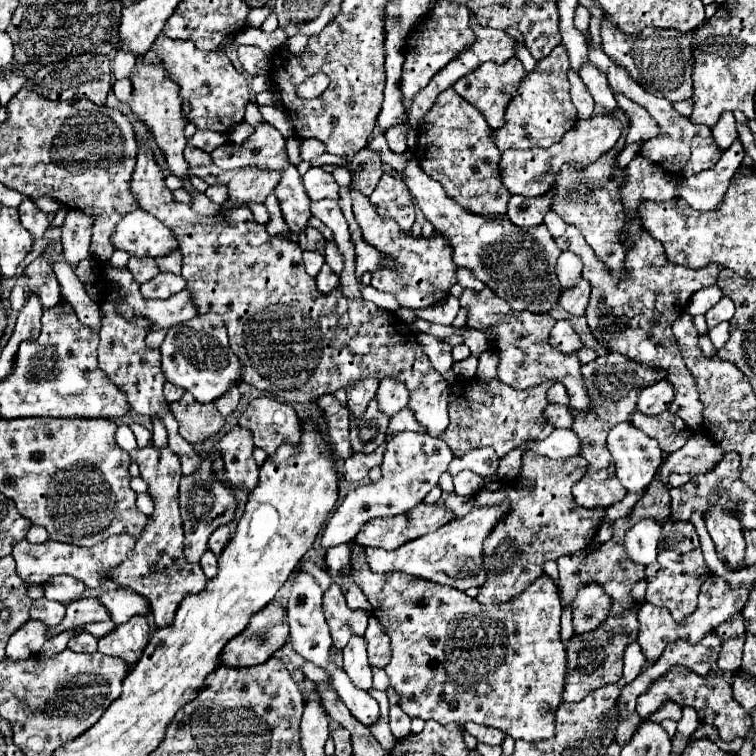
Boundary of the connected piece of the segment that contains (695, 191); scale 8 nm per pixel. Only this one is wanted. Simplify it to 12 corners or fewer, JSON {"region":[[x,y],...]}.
{"region":[[735,141],[712,167],[682,179],[678,197],[716,209],[744,155]]}

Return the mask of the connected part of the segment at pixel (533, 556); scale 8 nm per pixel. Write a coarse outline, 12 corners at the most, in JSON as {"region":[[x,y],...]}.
{"region":[[526,453],[522,475],[476,507],[514,511],[486,539],[476,597],[506,603],[546,561],[582,551],[604,519],[572,485],[584,457]]}

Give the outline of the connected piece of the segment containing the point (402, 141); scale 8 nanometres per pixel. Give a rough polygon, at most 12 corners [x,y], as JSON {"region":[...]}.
{"region":[[394,125],[384,133],[390,151],[406,153],[406,127]]}

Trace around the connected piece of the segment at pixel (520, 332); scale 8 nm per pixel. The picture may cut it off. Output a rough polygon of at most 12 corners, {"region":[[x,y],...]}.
{"region":[[488,287],[464,289],[468,327],[496,329],[498,379],[528,389],[558,379],[592,411],[576,355],[546,343],[556,319],[512,311]]}

